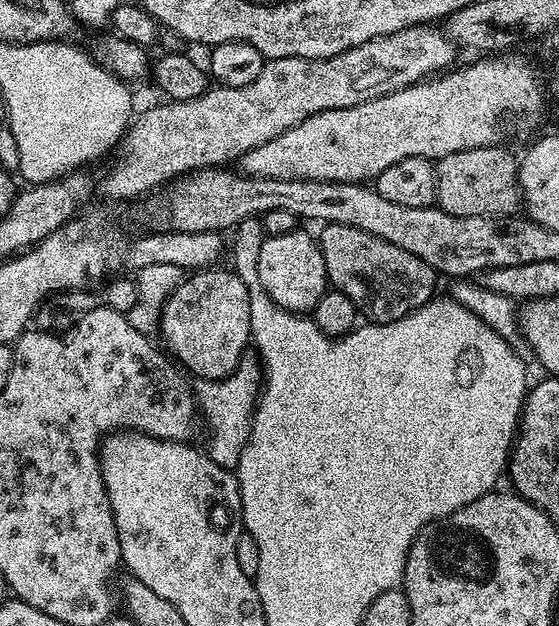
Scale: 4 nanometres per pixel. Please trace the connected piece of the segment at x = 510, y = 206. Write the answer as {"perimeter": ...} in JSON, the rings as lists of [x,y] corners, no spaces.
{"perimeter":[[[504,145],[495,147],[475,147],[469,151],[450,153],[442,157],[436,164],[436,203],[440,210],[454,217],[478,217],[479,215],[495,215],[497,217],[512,217],[517,214],[516,206],[522,203],[520,189],[520,172],[517,156],[508,152]]]}

